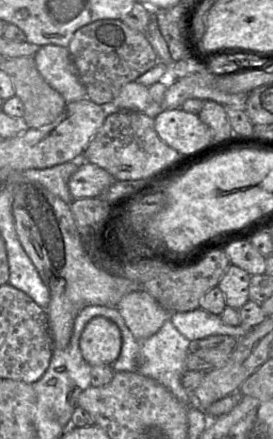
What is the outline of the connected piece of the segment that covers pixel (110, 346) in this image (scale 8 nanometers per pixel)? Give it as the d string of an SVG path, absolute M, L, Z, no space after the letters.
M97 316L84 327L79 346L84 360L91 366L112 365L120 355L122 336L111 320Z

